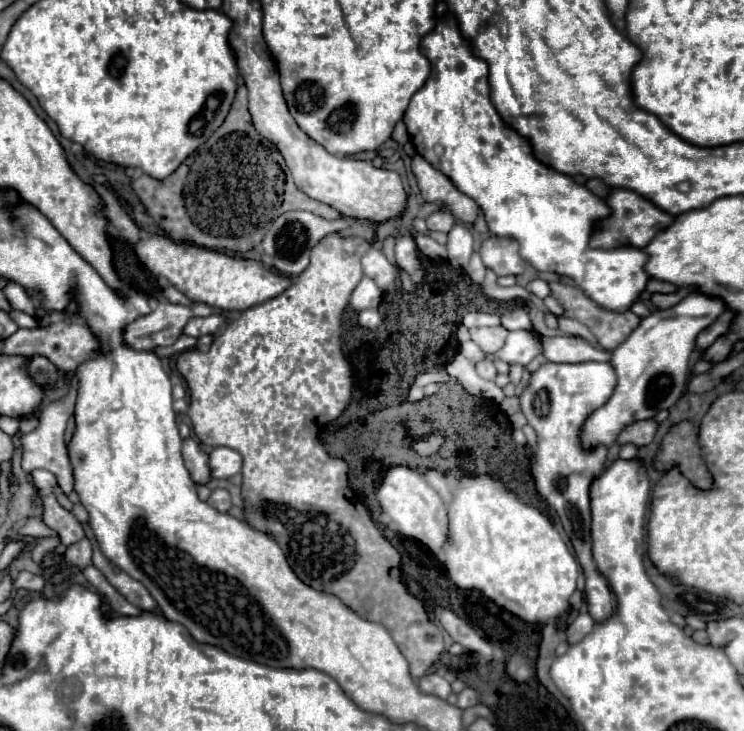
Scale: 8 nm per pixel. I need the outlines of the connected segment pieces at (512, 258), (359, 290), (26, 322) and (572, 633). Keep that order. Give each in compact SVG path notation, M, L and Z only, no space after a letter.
M488 237L480 247L480 257L496 275L520 275L524 259L518 253L518 241L508 237Z
M364 277L350 295L350 307L354 311L374 309L380 305L380 301L382 301L382 291L376 287L374 281L370 281L370 277Z
M10 311L10 317L18 327L38 327L38 321L32 315L26 315L22 311Z
M588 613L578 615L578 617L570 623L570 627L568 627L568 631L566 631L566 641L568 641L568 645L576 645L578 641L582 641L582 637L586 637L586 633L590 633L590 629L594 629L594 619L592 619Z

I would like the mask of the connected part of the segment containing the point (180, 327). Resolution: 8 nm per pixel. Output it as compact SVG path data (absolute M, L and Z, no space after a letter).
M160 303L150 315L138 317L124 329L124 343L130 349L150 351L154 347L172 345L184 331L184 325L192 317L204 317L222 313L204 303L192 303L188 307L174 303Z

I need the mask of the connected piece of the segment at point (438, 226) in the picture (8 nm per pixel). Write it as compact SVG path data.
M446 207L438 209L436 213L432 213L432 215L426 219L426 225L428 225L430 231L444 231L444 233L448 233L448 231L454 227L454 223L456 223L456 217L454 217L454 215L450 213L450 209L446 209Z

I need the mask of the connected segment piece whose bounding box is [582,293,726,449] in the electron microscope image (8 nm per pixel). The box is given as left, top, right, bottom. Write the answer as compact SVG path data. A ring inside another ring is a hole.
M690 293L670 309L640 317L638 327L626 337L622 345L612 351L610 363L616 369L618 383L612 397L586 419L582 427L582 445L586 449L594 445L610 447L616 441L620 429L628 423L650 419L658 411L670 409L684 391L688 359L696 349L694 341L698 333L712 325L724 309L726 307L720 299L712 299L702 293Z

